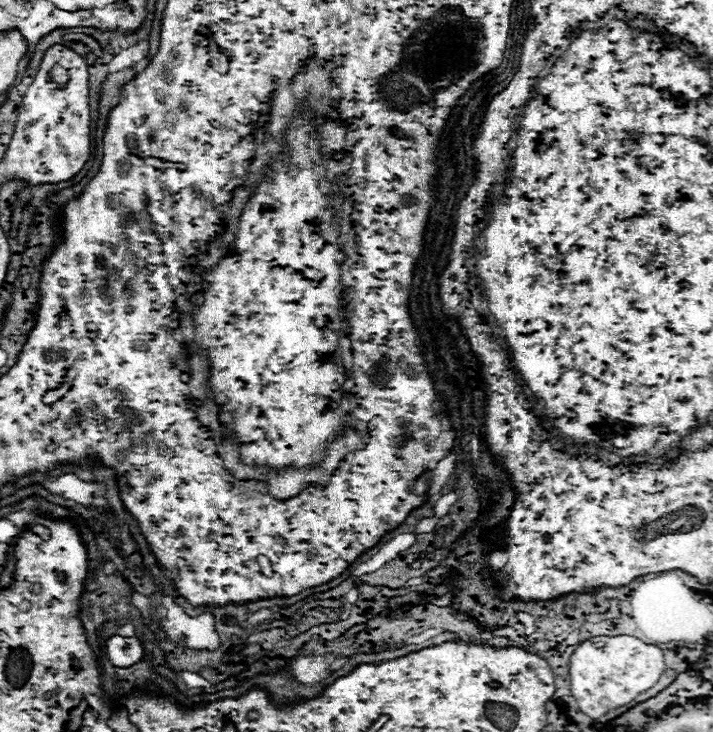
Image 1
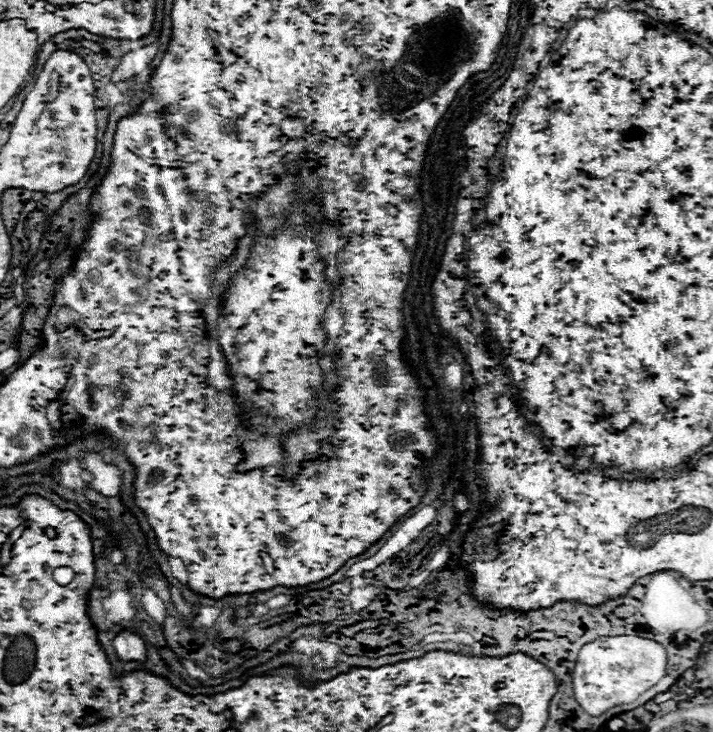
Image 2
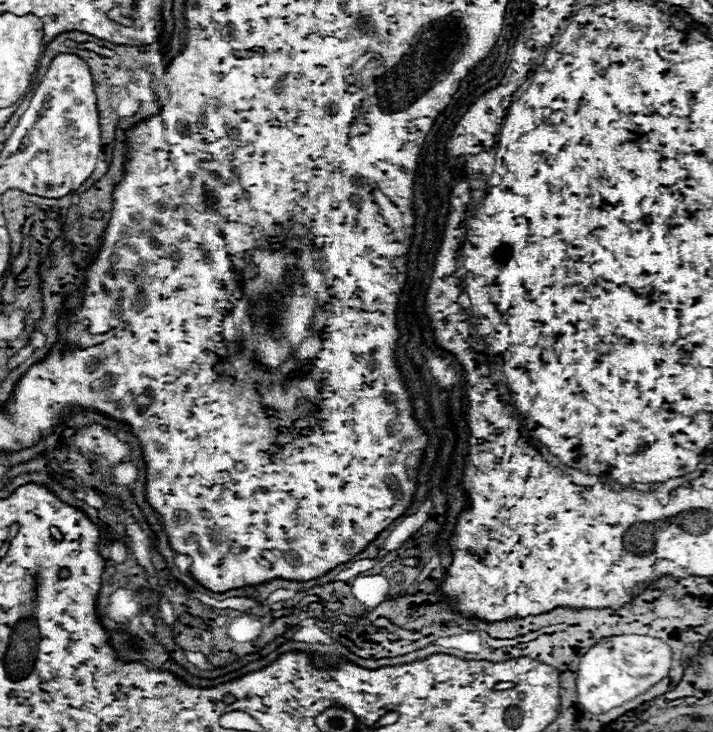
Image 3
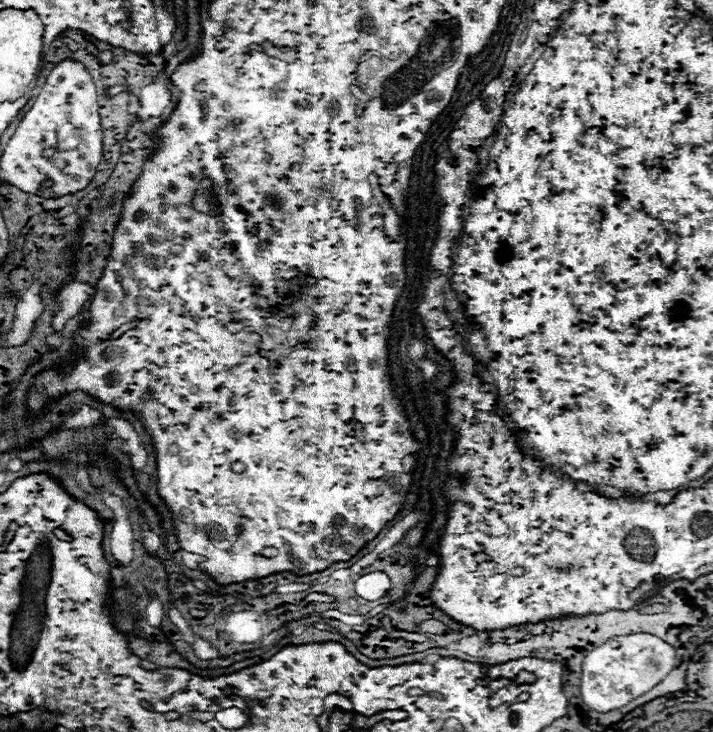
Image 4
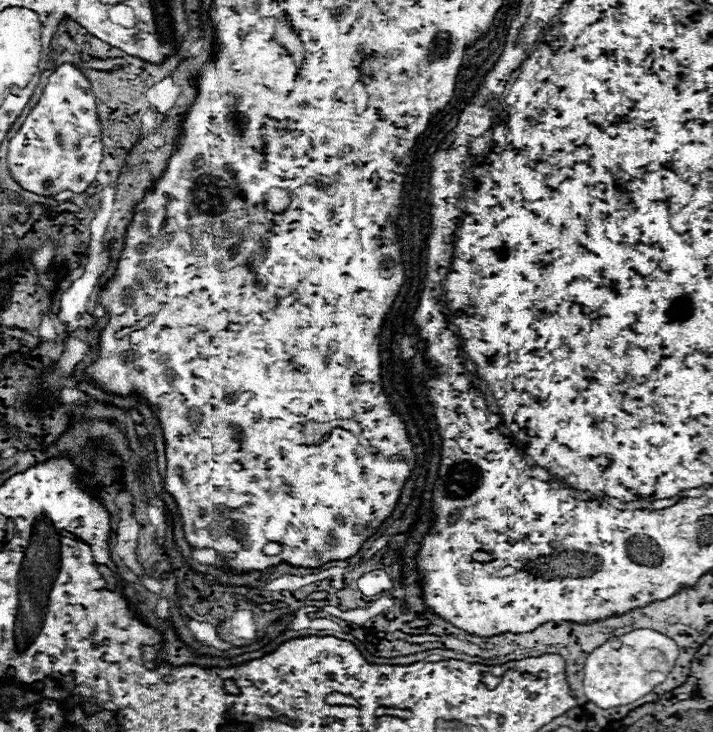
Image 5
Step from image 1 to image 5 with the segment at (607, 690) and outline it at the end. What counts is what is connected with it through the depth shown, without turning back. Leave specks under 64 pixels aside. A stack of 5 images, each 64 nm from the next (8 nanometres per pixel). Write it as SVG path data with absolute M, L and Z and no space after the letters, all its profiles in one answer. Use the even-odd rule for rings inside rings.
M640 629L622 636L612 636L606 644L588 654L584 662L584 694L598 708L616 708L630 704L652 692L670 674L678 658L678 646L660 632ZM658 658L658 668L656 668Z

